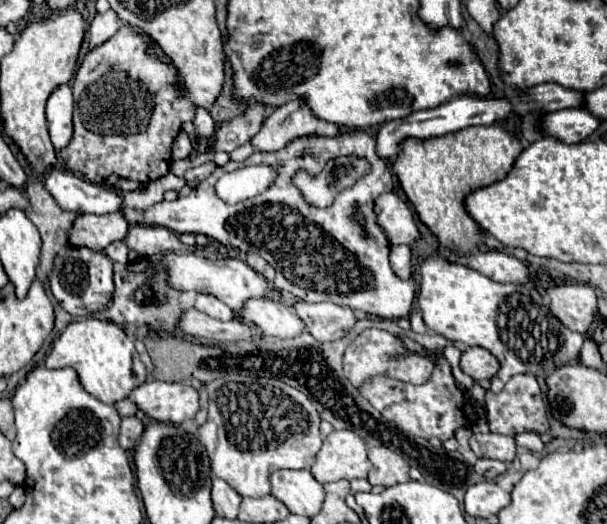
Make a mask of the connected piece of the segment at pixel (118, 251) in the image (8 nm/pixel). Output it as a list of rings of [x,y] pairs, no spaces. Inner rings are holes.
[[[115,241],[111,243],[109,247],[103,249],[103,253],[113,261],[113,263],[121,263],[121,265],[127,265],[127,247],[123,245],[123,241]]]

